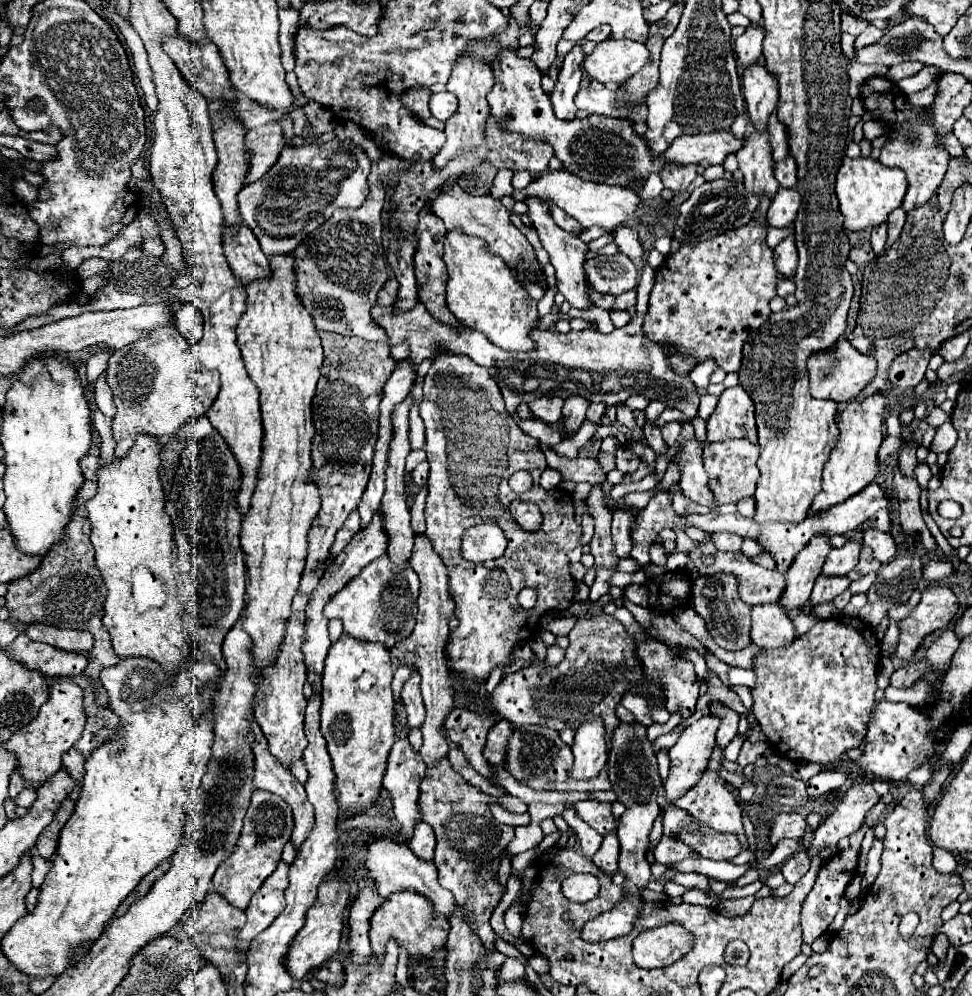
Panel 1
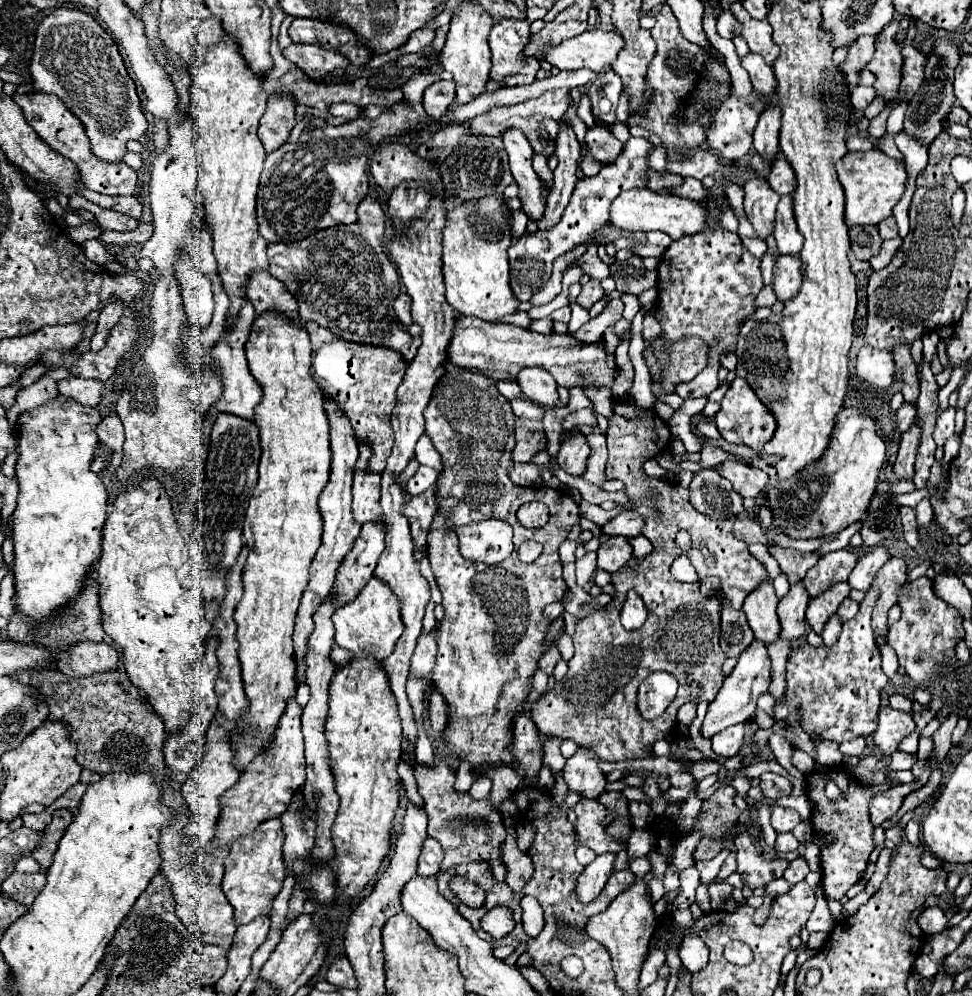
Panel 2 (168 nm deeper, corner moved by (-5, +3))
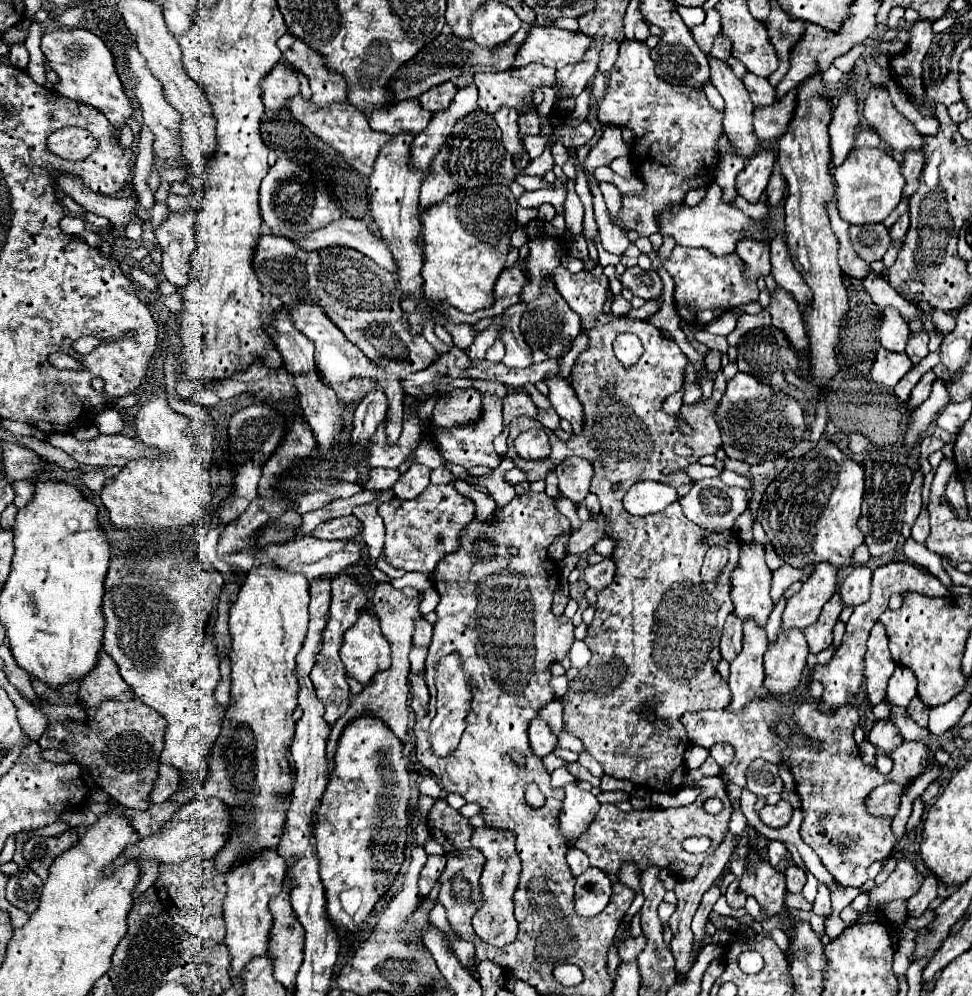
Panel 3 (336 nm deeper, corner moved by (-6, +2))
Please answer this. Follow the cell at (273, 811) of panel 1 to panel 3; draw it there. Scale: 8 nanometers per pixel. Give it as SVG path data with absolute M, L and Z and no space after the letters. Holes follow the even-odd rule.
M265 851L259 857L237 865L233 871L227 873L227 897L223 903L223 919L227 923L227 935L225 945L231 953L231 967L229 975L235 977L239 971L255 957L267 955L267 943L269 943L269 929L273 923L273 917L269 913L269 901L271 897L281 893L281 883L285 877L285 863L275 851Z

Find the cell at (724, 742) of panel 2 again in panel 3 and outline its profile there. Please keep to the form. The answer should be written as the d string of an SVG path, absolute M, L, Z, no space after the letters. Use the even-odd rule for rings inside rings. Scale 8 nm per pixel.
M719 743L719 745L711 747L709 751L711 751L711 757L713 757L721 767L727 767L727 765L733 761L733 757L735 757L735 749L733 749L731 745L725 745L725 743Z

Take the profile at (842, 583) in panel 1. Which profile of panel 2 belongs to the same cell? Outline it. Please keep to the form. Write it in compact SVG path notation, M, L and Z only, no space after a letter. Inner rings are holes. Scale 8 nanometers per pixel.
M842 582L842 584L834 584L830 590L824 590L816 598L812 598L810 606L806 610L806 620L808 620L810 628L814 632L822 634L822 628L824 628L826 620L838 610L840 602L848 594L850 594L850 586L848 586L848 582Z

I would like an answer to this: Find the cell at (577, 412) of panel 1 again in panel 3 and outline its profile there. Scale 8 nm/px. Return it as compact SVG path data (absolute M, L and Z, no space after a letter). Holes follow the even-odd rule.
M581 457L567 459L557 467L559 493L571 499L575 505L583 505L589 493L591 477L593 477L593 467L587 459L581 459Z

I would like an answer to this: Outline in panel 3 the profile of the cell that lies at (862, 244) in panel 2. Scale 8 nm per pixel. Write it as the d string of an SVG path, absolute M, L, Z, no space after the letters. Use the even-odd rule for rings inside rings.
M883 223L851 225L849 233L851 233L851 243L855 253L867 263L881 259L891 245L889 231L885 229Z

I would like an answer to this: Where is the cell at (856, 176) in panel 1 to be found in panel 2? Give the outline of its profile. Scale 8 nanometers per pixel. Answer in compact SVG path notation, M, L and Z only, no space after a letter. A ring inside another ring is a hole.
M882 150L870 152L848 152L838 164L838 178L846 194L846 224L848 226L864 226L864 224L880 224L888 216L892 216L894 206L904 194L906 184L906 168L900 160L886 156Z

